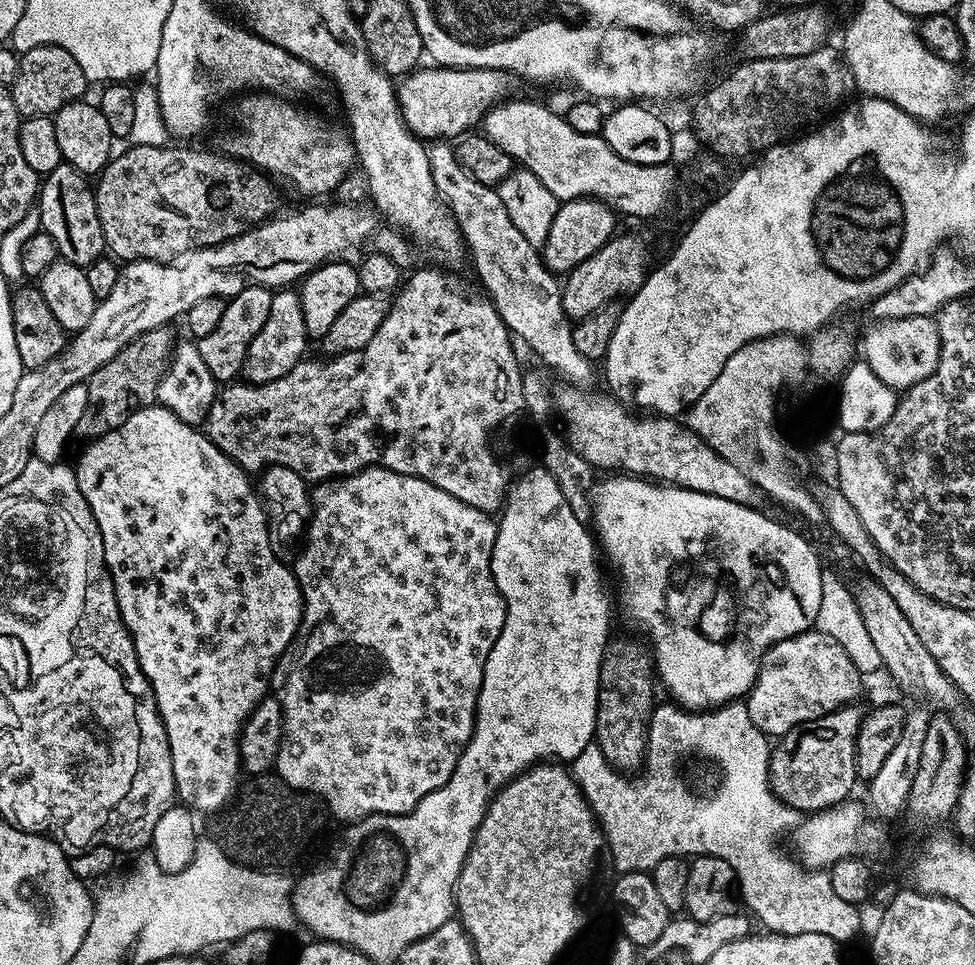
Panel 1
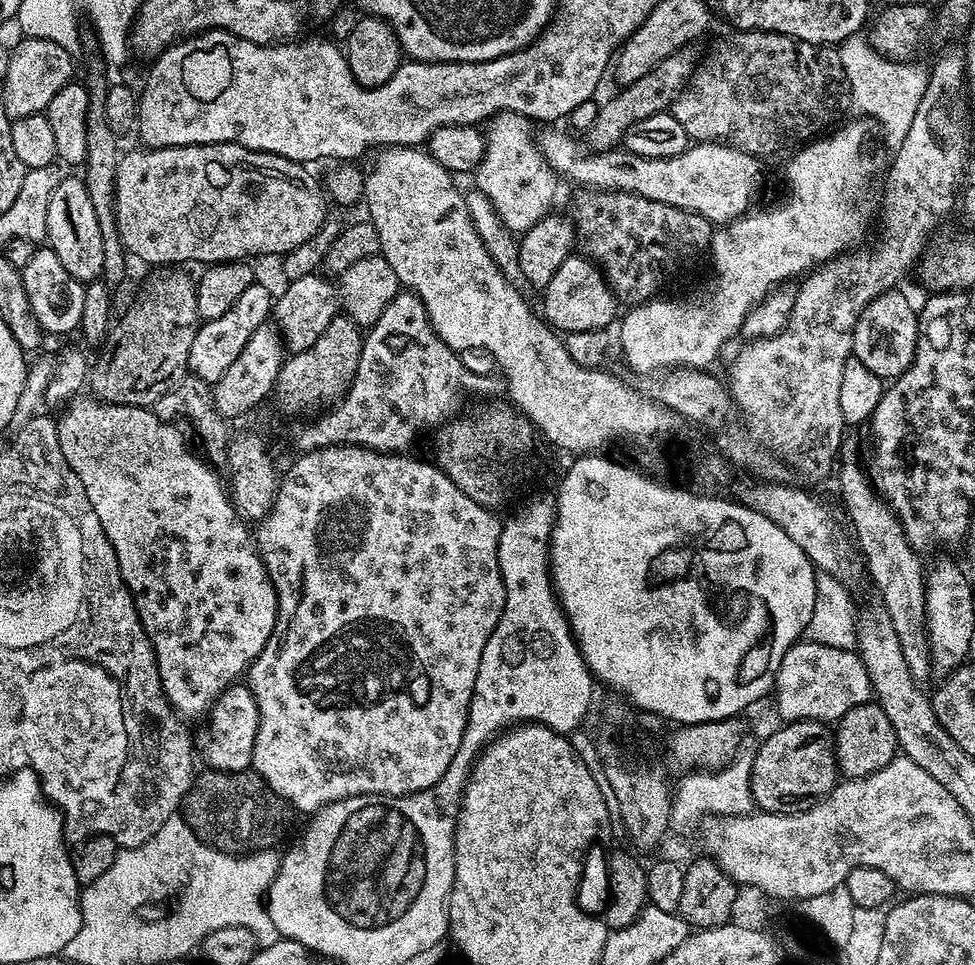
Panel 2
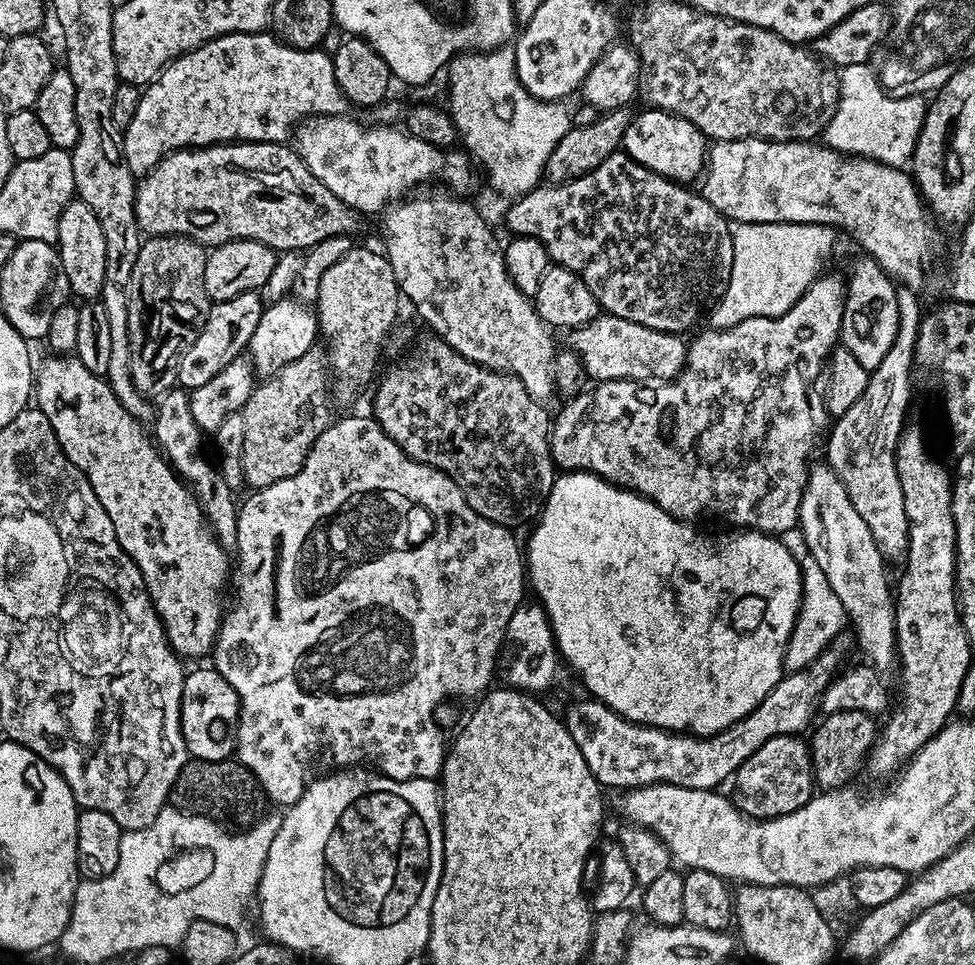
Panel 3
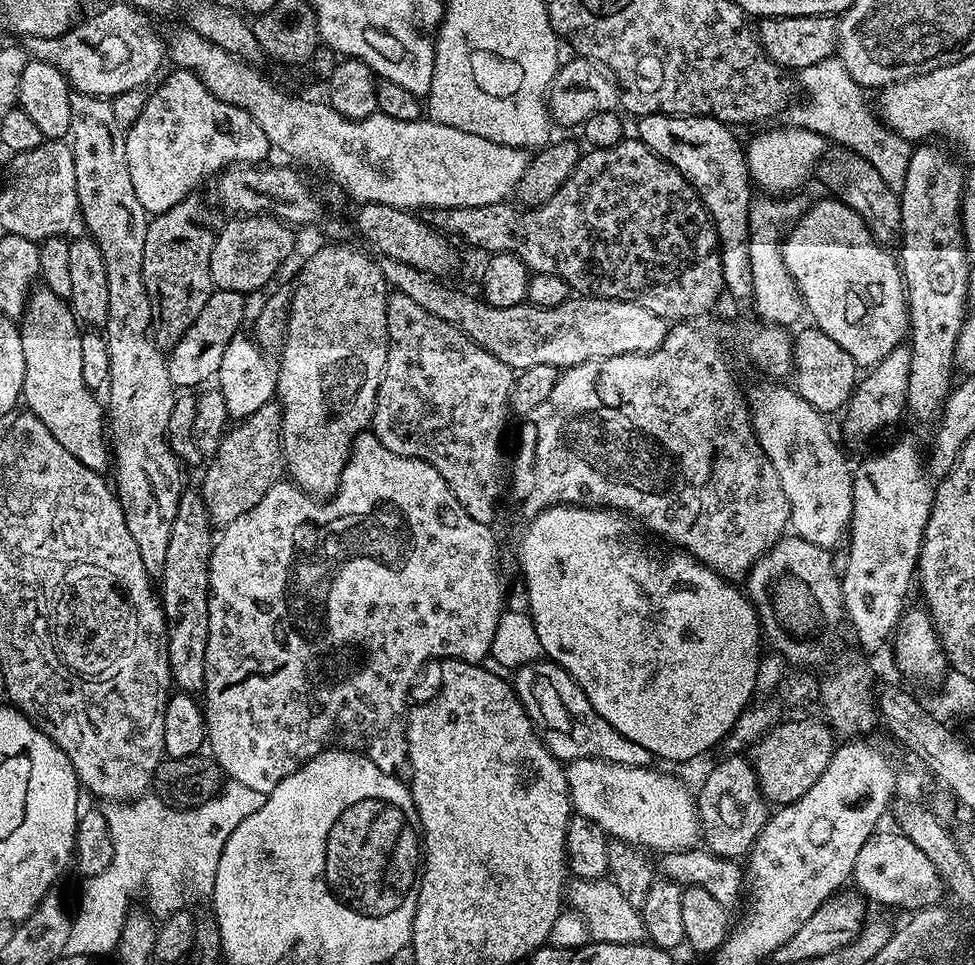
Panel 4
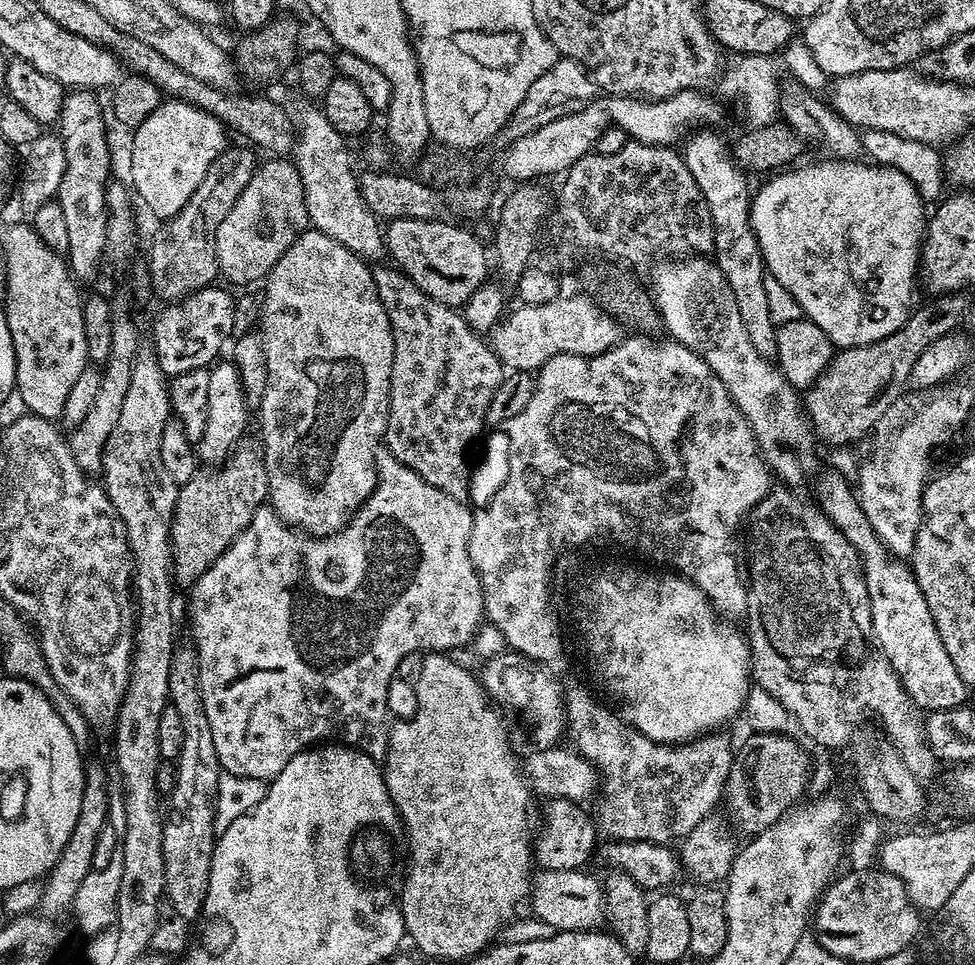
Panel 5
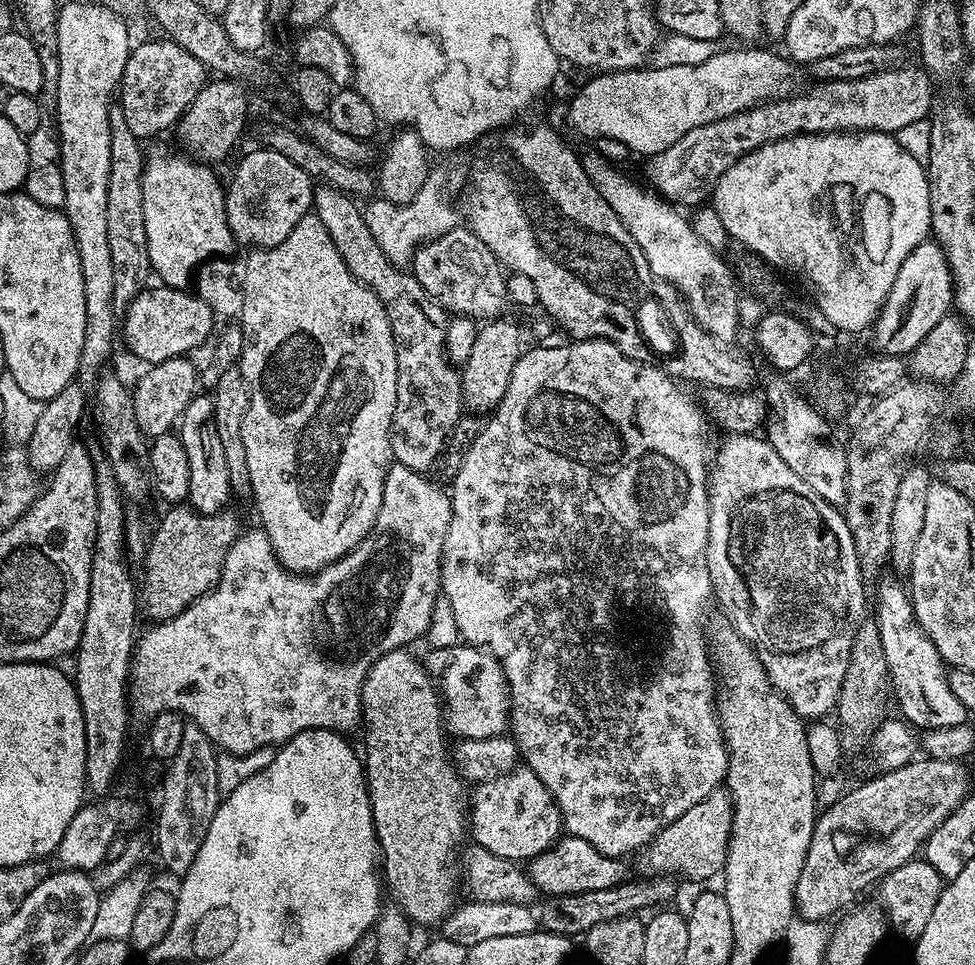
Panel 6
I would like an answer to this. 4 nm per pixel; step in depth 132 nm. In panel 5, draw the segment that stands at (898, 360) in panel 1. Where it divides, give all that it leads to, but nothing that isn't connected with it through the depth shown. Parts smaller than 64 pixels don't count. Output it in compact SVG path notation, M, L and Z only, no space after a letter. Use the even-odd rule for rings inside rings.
M830 162L832 164L808 164L805 168L796 168L793 172L780 170L772 176L760 189L755 189L751 197L752 204L752 230L756 235L756 242L760 247L760 253L764 259L764 267L767 275L778 278L790 294L798 302L801 313L807 319L813 320L818 327L830 337L837 349L857 348L884 340L890 334L894 334L908 320L908 314L912 304L912 280L918 276L918 249L922 244L922 229L926 224L926 211L920 205L921 193L897 168L885 168L868 164L856 164L858 162Z

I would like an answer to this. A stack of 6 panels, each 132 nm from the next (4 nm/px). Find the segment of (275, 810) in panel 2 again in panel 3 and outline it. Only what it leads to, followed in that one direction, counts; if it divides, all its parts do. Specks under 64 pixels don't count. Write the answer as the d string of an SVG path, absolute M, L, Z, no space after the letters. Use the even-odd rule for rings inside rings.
M235 758L219 760L218 762L189 759L187 764L180 767L180 773L170 790L168 799L171 807L176 807L184 816L201 816L217 822L229 820L232 824L240 824L236 826L251 825L261 815L262 809L260 807L266 804L258 778L254 778L252 771Z

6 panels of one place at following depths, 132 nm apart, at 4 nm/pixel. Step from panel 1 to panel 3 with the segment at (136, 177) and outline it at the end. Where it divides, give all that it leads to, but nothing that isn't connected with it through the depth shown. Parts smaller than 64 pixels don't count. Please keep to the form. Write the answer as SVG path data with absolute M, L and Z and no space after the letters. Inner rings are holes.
M229 142L227 144L209 144L206 148L181 148L178 152L172 152L165 156L160 164L148 171L147 174L137 183L136 186L136 221L141 233L145 237L154 236L187 236L191 240L203 246L215 246L234 242L235 240L253 240L262 242L267 248L275 250L277 253L286 251L307 250L313 248L322 238L334 238L335 236L352 236L360 228L361 213L354 211L338 194L326 190L314 174L306 166L306 162L301 158L299 151L295 147L284 142Z

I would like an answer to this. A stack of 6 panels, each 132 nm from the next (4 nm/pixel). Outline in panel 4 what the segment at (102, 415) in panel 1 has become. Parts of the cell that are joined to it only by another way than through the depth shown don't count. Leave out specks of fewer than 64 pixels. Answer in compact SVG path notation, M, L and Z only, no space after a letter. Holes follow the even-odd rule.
M191 196L170 210L157 213L148 224L146 247L143 254L144 284L147 286L148 299L152 301L156 317L155 340L164 350L170 350L180 340L182 333L193 324L194 318L202 312L209 301L215 284L210 274L210 255L213 253L215 233L204 226L194 226L194 222L202 224L211 220L211 214L202 210L197 197Z

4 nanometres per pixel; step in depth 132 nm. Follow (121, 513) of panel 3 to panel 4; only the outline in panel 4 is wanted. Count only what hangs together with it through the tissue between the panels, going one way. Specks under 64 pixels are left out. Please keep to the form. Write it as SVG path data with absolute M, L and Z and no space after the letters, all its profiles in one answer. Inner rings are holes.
M40 286L29 295L24 315L18 324L20 341L22 342L22 358L24 359L23 403L28 403L27 411L38 417L43 424L90 470L104 474L110 468L110 440L106 435L106 412L96 405L97 393L86 386L82 379L82 328L72 312L67 299L54 294L48 287Z

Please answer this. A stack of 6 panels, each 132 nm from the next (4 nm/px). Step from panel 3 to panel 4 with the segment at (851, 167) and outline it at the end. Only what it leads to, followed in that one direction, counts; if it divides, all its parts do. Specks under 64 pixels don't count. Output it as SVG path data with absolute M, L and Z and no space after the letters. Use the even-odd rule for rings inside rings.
M783 126L784 128L772 128L769 132L760 132L749 144L746 144L746 159L748 162L749 177L757 189L764 194L792 194L796 187L807 178L812 176L817 167L819 157L824 152L826 141L816 132L795 126Z

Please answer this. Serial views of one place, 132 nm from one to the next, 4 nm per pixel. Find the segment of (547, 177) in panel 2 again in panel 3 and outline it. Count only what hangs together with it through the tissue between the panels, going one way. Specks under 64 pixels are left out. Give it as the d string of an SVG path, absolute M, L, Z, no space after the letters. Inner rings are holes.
M501 46L490 52L462 52L447 65L448 104L459 139L470 153L471 159L488 171L488 180L496 192L507 198L524 196L541 183L544 167L554 154L554 146L573 127L572 112L567 103L559 100L539 100L524 89L524 84L516 76L516 53L511 47Z

